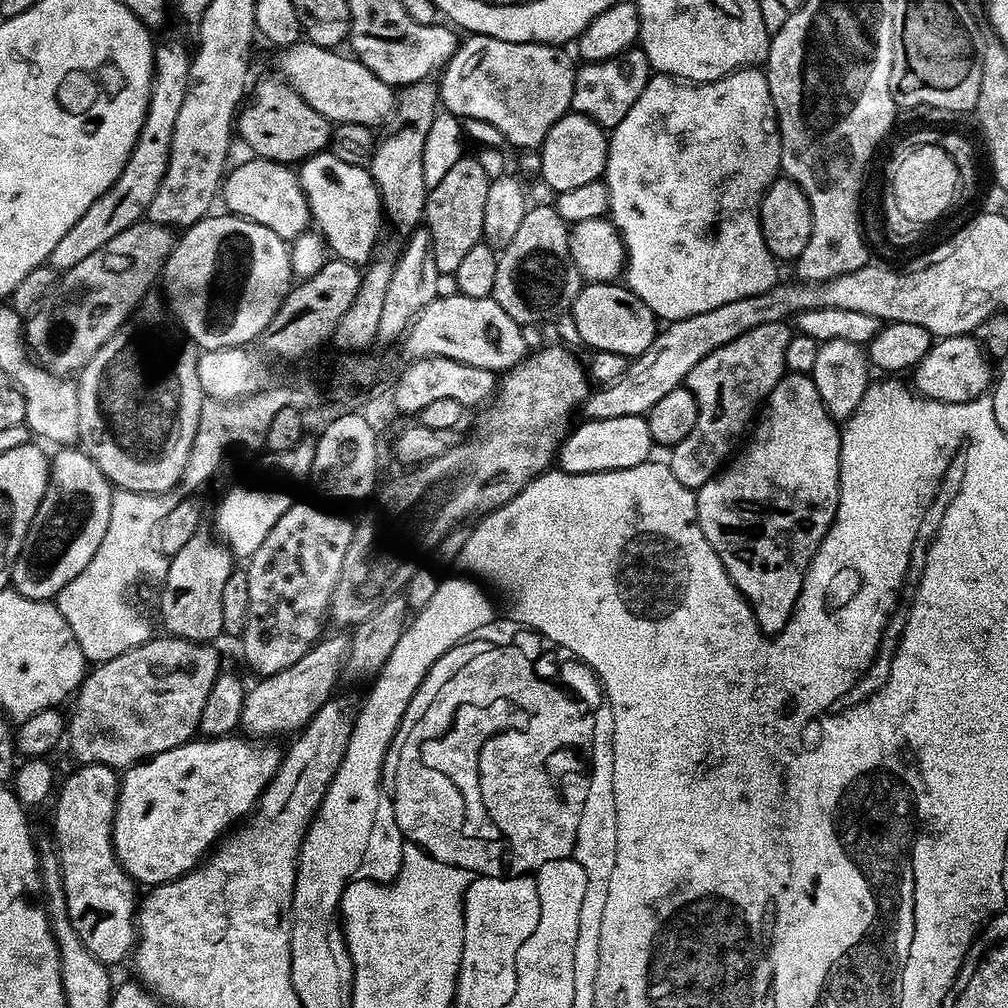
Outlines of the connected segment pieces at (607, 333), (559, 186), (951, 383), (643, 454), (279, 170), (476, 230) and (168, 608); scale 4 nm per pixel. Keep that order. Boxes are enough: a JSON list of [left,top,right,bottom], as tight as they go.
[[570,282,658,358],[538,111,609,193],[911,335,994,404],[557,415,654,473],[222,158,312,242],[423,158,488,274],[160,534,234,642]]

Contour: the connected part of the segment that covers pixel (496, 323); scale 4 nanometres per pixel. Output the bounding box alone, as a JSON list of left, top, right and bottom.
[402,292,528,372]

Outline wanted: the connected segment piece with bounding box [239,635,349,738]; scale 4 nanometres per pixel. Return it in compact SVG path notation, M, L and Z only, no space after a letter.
M327 636L317 640L298 662L294 662L294 666L286 666L286 670L278 670L278 674L259 677L255 681L257 684L245 691L239 727L249 737L276 738L272 736L299 733L310 718L322 710L327 700L332 699L337 691L336 679L340 672L342 676L346 664L349 637Z

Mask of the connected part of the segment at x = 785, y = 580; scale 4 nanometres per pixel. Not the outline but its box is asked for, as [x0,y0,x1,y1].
[695,372,841,636]

